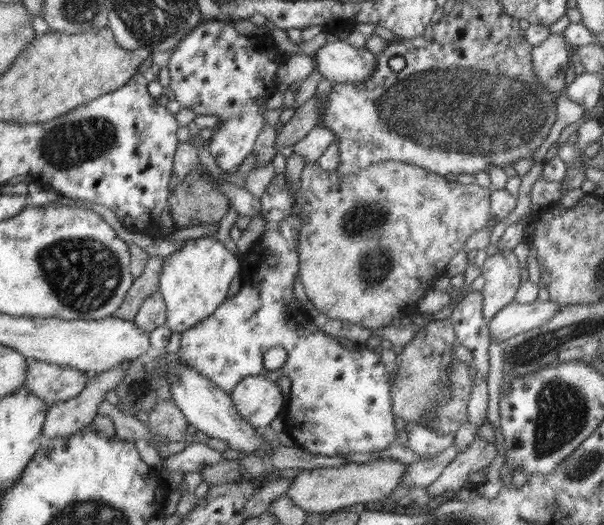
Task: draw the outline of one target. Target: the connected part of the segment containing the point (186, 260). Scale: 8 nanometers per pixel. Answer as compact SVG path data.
M213 234L188 239L175 252L163 258L159 293L166 303L165 325L171 332L184 332L208 318L227 299L232 278L241 272L241 263Z

